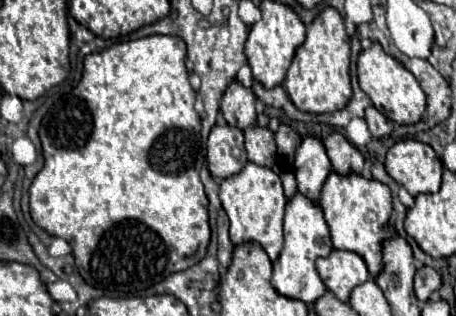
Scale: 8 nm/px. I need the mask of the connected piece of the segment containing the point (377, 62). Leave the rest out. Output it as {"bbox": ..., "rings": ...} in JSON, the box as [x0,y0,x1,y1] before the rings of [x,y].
{"bbox":[357,44,425,124],"rings":[[[373,44],[369,50],[363,50],[359,54],[357,76],[359,76],[361,90],[371,98],[373,106],[389,120],[397,124],[415,124],[423,118],[425,92],[421,90],[415,76],[405,66],[401,66],[395,58],[385,54],[379,44]]]}

